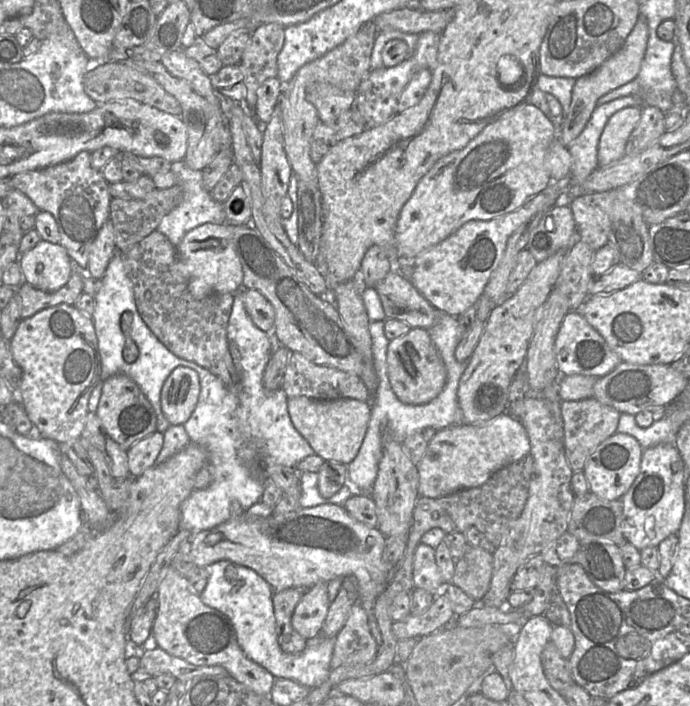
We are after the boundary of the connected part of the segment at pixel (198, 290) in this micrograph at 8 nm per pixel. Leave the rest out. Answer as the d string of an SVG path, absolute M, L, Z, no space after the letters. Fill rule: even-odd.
M228 222L206 223L189 231L175 247L189 292L194 298L202 299L214 293L235 294L242 290L243 270L234 245L235 227Z

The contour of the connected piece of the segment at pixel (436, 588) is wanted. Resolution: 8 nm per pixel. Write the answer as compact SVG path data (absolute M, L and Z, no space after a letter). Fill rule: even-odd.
M420 543L414 553L413 583L415 588L422 588L437 594L442 589L442 576L435 559L435 548Z

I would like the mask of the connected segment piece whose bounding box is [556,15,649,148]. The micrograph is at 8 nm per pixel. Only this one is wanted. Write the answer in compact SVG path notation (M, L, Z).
M644 16L639 17L635 27L627 37L623 46L596 70L576 79L572 89L569 110L564 116L559 128L559 138L556 138L564 147L568 147L584 130L598 99L608 92L634 81L641 69L649 40L649 26Z

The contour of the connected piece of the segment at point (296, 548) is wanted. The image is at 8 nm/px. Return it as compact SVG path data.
M324 503L312 507L298 507L282 515L250 516L241 512L213 528L202 530L191 537L191 555L198 567L220 560L229 560L251 568L263 577L274 591L287 588L309 589L320 582L338 577L354 576L358 602L373 599L385 588L388 570L383 562L386 536L376 527L351 517L341 504Z

